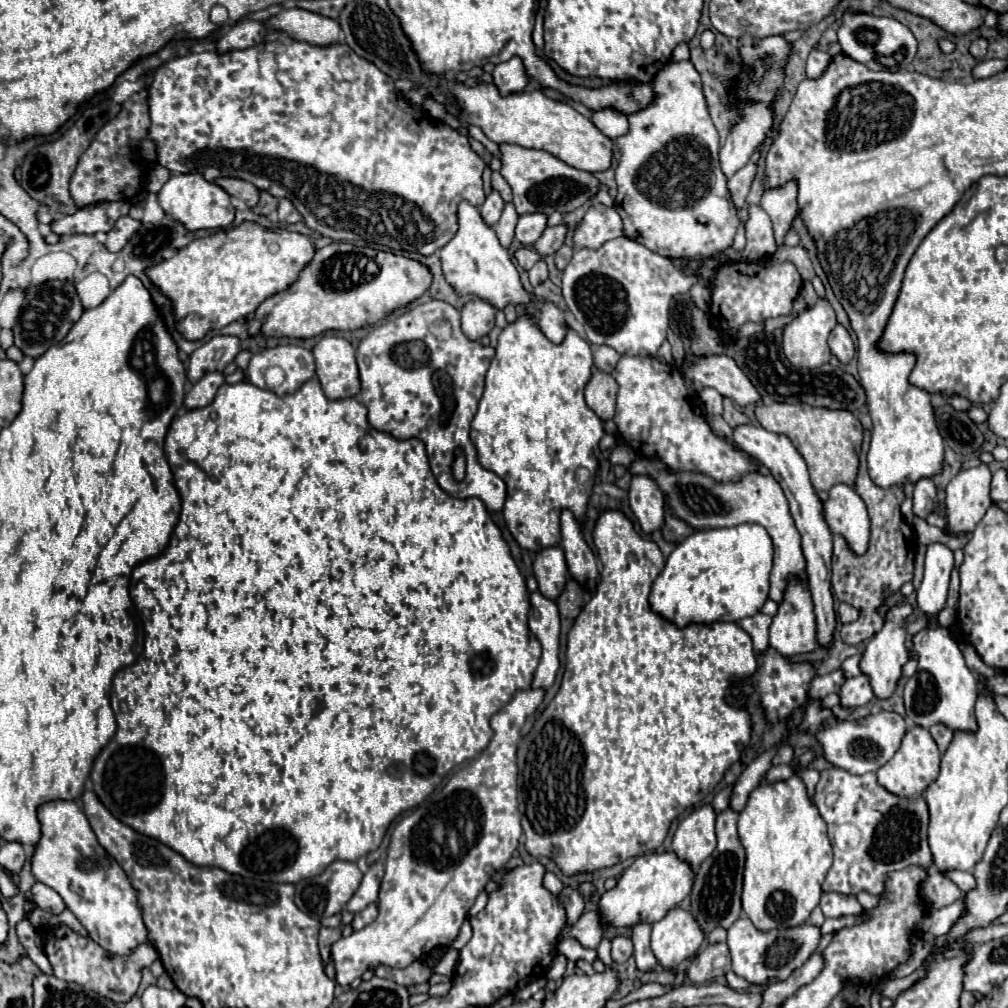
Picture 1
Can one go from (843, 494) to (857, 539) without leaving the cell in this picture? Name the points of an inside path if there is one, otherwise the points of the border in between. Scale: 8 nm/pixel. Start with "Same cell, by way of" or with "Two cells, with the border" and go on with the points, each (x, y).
Same cell, by way of (852, 503)

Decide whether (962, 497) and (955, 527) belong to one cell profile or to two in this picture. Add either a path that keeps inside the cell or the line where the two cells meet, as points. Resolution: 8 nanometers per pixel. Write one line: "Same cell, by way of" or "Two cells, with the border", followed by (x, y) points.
Same cell, by way of (961, 511)

